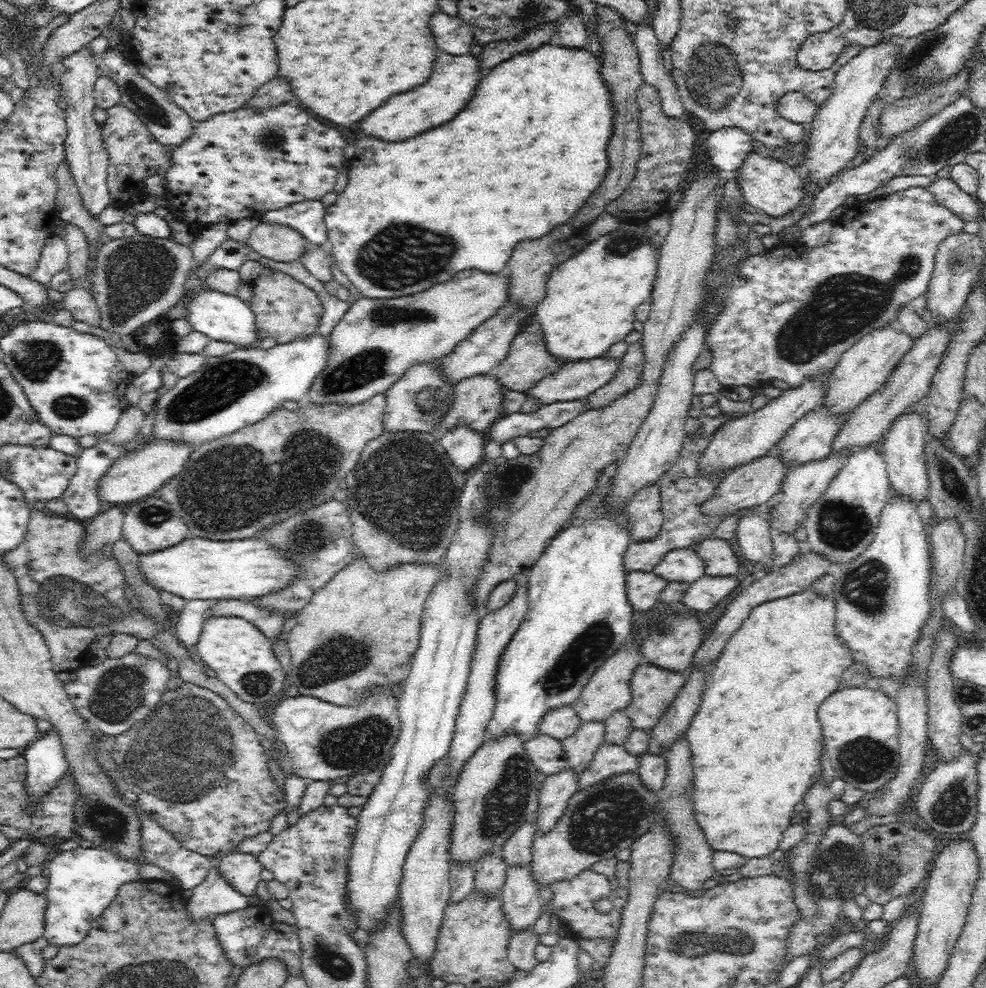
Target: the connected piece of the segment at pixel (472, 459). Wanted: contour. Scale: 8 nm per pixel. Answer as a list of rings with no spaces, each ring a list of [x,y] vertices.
[[[458,425],[440,436],[440,444],[448,453],[448,458],[456,470],[466,472],[484,456],[484,438],[480,431],[472,430],[468,425]]]

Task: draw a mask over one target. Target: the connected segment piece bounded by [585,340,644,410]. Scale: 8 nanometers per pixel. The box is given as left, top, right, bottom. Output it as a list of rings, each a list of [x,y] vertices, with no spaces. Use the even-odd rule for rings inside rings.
[[[640,340],[628,345],[628,350],[620,358],[620,368],[614,374],[614,378],[598,391],[587,396],[585,408],[587,410],[598,410],[618,396],[626,395],[635,390],[640,383],[640,374],[644,366],[644,353],[642,353],[642,343]]]

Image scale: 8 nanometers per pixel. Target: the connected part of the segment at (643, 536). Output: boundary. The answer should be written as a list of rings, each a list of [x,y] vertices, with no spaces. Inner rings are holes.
[[[644,485],[632,493],[624,509],[630,529],[630,541],[649,541],[659,532],[663,523],[660,508],[660,485]]]

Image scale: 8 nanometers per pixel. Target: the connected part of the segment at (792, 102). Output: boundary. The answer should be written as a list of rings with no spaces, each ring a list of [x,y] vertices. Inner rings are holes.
[[[802,91],[783,94],[776,101],[775,106],[780,117],[801,125],[811,124],[816,118],[816,113],[820,112],[818,105],[812,102]]]

